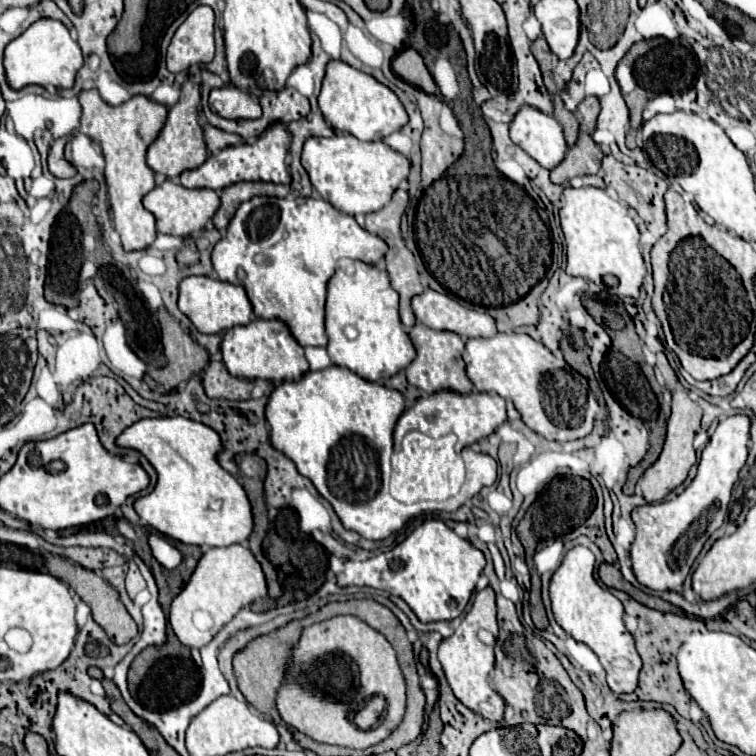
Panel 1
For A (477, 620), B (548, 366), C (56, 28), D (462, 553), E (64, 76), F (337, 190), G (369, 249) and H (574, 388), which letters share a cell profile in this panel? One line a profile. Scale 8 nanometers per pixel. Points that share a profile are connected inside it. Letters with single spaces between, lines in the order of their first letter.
A
B H
C E
D
F
G

